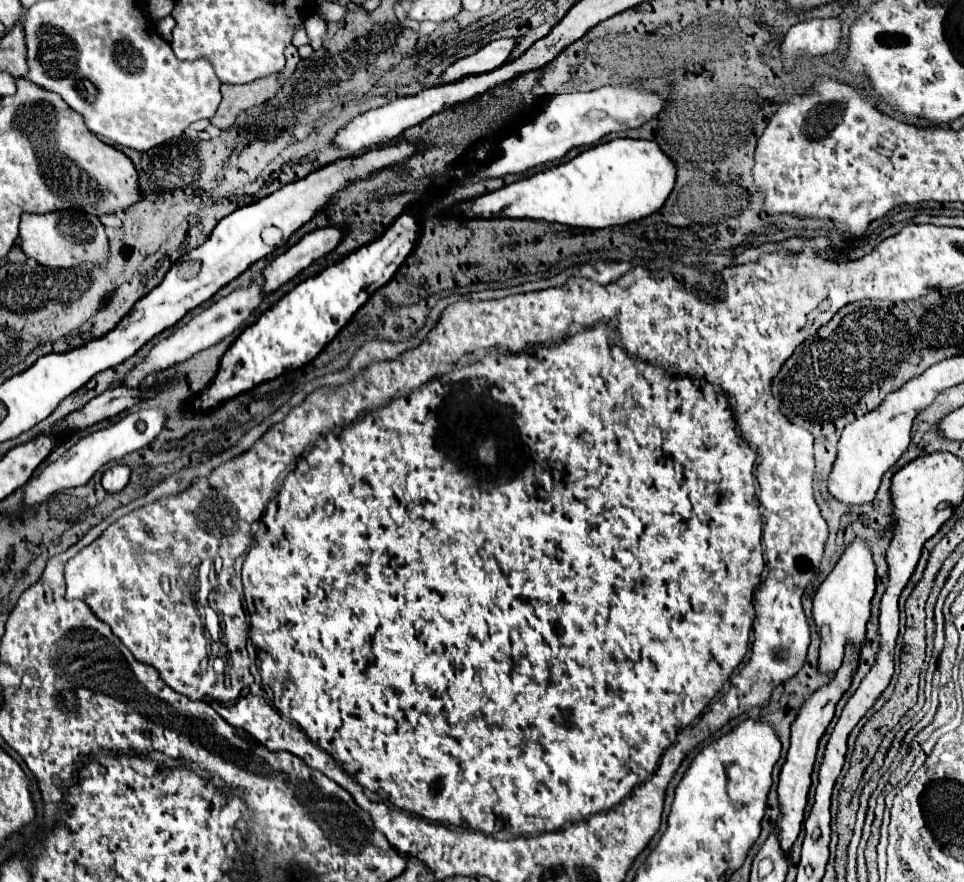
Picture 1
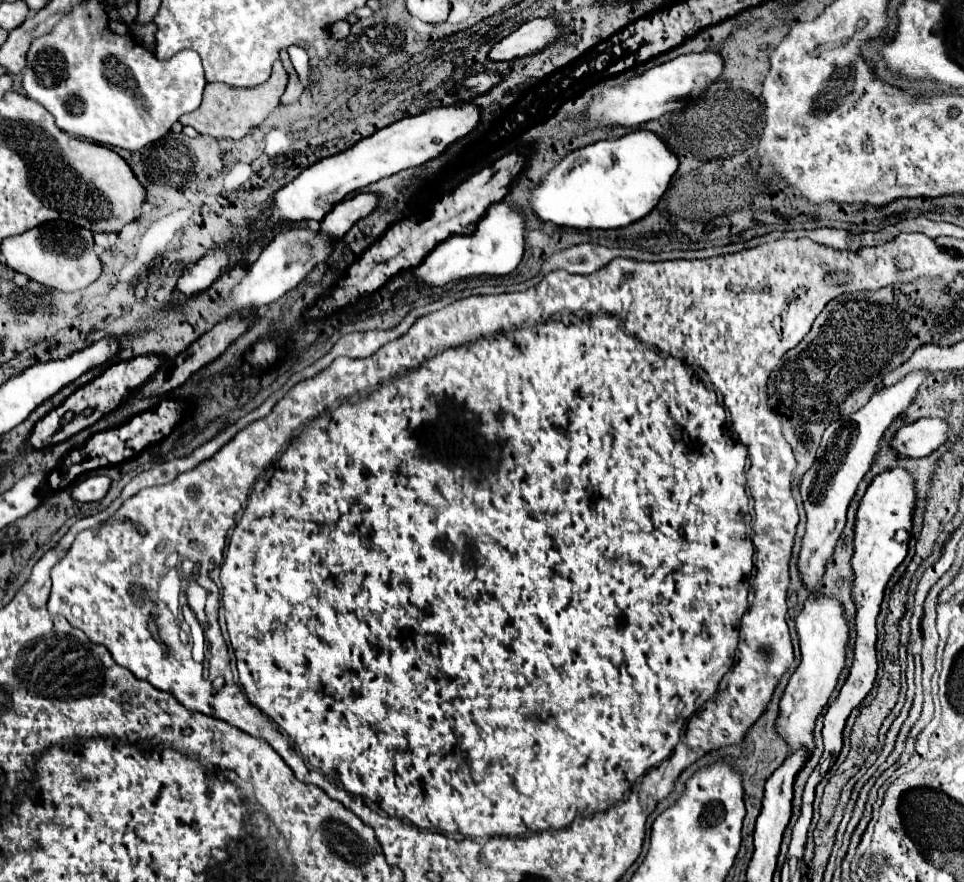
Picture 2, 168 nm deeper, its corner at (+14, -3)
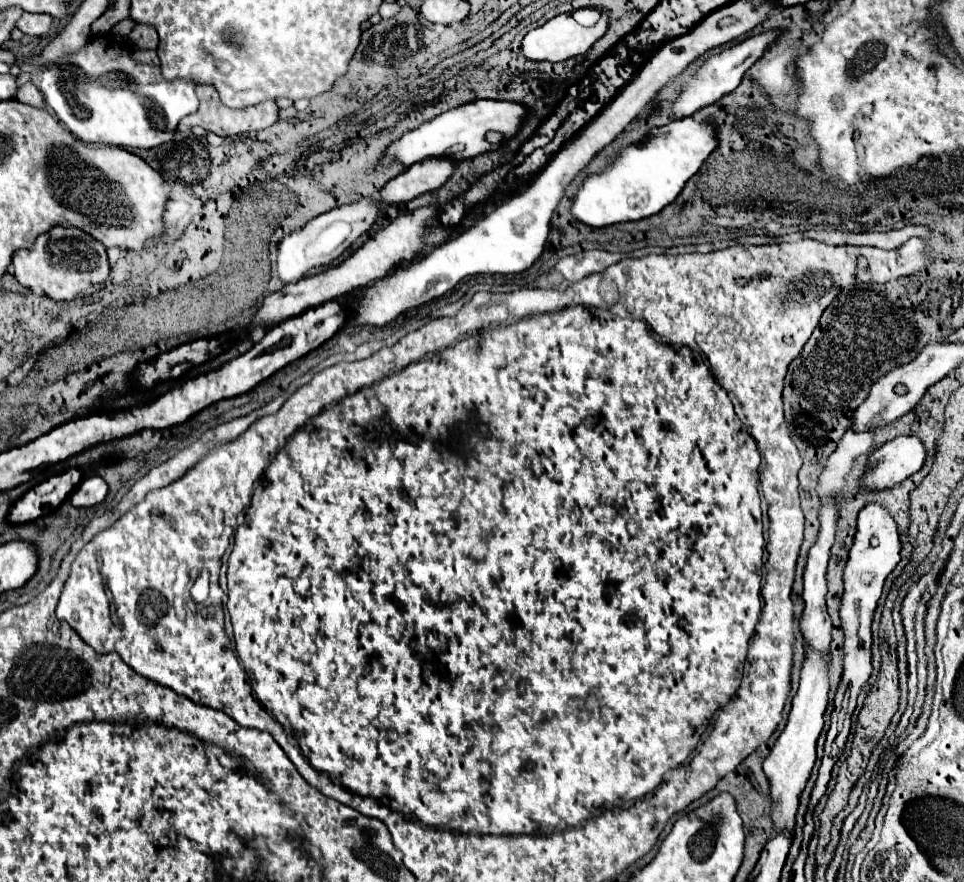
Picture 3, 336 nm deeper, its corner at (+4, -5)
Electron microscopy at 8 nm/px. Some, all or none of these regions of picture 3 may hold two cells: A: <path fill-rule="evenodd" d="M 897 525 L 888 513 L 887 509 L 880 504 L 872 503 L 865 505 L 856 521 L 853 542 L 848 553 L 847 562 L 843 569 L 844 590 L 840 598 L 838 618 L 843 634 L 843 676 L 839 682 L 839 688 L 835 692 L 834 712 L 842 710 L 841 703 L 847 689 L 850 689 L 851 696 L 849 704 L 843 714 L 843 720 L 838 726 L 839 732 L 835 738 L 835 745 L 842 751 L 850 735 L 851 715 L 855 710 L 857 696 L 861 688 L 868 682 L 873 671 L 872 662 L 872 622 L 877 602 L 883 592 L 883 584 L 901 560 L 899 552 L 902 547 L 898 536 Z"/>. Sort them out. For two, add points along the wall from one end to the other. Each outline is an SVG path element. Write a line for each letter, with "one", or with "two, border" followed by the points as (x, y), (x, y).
A: one

